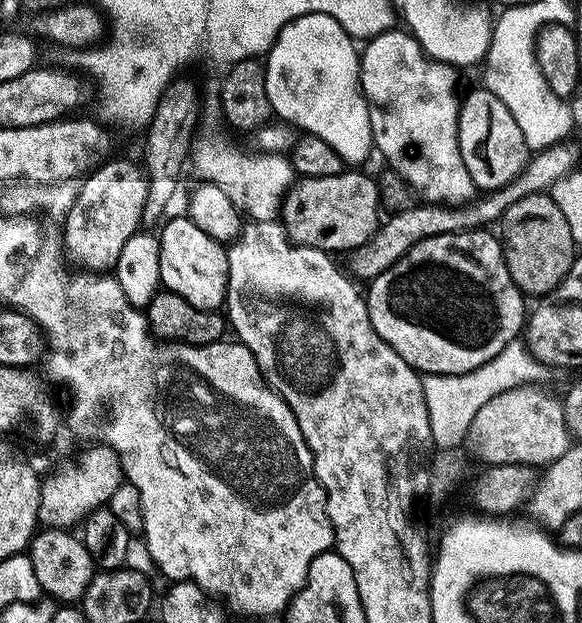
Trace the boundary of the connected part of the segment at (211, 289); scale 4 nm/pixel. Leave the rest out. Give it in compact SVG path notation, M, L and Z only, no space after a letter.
M183 214L173 217L163 229L158 229L157 235L161 250L162 287L173 294L181 294L181 298L185 298L185 302L189 302L189 306L197 306L201 310L222 309L227 298L227 283L229 282L227 248L220 241L209 238L209 234L205 234L205 230L201 230L201 226L197 226Z

